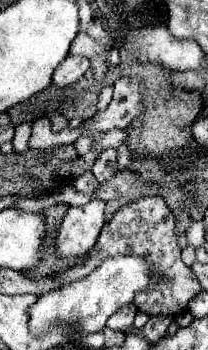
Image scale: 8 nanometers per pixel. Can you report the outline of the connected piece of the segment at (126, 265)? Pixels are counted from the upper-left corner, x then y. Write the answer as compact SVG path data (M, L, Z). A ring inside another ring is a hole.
M142 256L106 258L86 278L70 282L56 292L48 292L48 294L40 296L38 302L28 308L28 316L30 316L28 326L34 334L42 334L48 330L48 326L58 324L58 322L66 322L74 330L80 330L86 334L98 332L106 326L106 320L116 310L130 304L138 292L146 292L150 288L156 288L156 280L154 280L154 272L152 272L150 264L146 260L142 260Z

